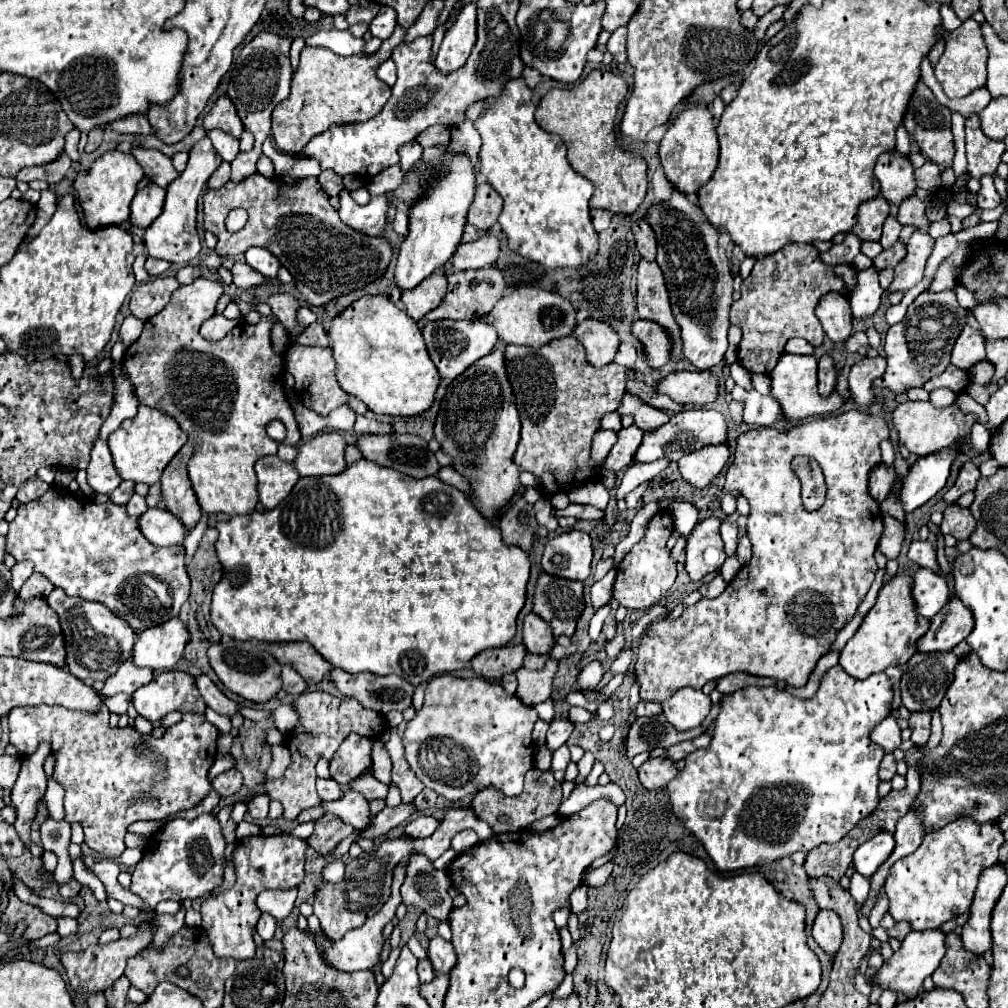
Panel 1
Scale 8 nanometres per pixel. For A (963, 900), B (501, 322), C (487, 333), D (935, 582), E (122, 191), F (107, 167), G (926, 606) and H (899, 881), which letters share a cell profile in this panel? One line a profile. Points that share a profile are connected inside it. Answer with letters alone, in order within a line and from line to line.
A H
B
C
D G
E F

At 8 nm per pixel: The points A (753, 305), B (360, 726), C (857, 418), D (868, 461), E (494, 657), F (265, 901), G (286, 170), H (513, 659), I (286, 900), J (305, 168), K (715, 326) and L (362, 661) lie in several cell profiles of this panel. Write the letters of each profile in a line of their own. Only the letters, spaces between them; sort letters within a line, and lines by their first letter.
A
B
C D
E H
F I
G J
K
L

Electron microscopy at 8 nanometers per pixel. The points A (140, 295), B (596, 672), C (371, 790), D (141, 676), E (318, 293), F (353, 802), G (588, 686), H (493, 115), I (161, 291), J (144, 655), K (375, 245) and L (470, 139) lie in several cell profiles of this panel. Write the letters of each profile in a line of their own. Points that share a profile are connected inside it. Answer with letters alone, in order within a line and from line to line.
A I
B G
C
D
E K
F
H
J
L

